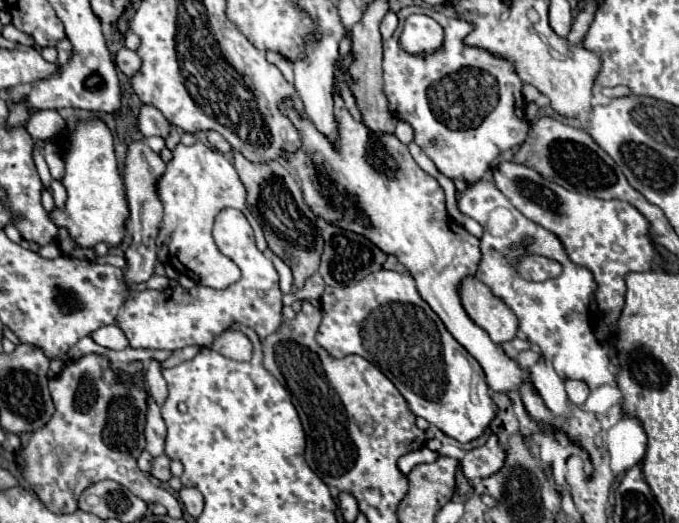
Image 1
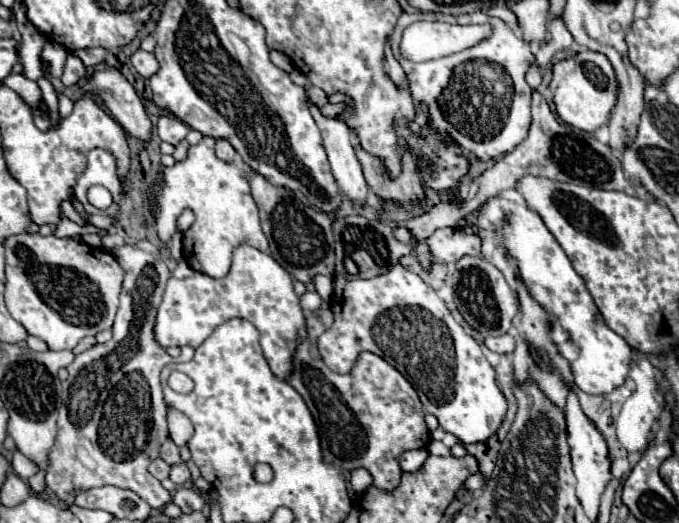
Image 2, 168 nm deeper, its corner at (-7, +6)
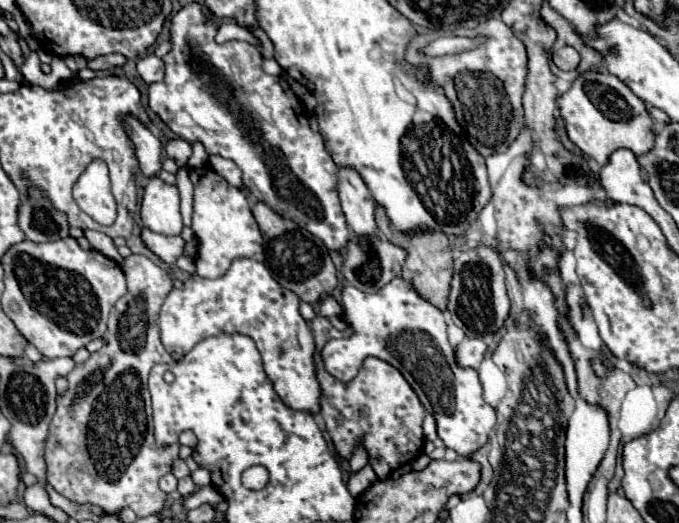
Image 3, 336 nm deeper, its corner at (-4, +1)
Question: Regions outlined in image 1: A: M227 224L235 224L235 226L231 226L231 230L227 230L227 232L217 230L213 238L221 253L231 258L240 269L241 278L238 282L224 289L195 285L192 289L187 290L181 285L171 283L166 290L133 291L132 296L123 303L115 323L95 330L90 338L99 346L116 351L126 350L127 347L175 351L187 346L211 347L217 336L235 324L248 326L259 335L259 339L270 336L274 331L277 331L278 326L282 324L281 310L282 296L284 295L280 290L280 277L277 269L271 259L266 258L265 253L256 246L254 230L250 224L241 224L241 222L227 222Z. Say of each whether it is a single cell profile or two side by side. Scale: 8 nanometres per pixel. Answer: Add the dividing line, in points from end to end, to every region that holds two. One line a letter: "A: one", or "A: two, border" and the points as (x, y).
A: two, border (115, 322), (124, 334), (130, 346)

